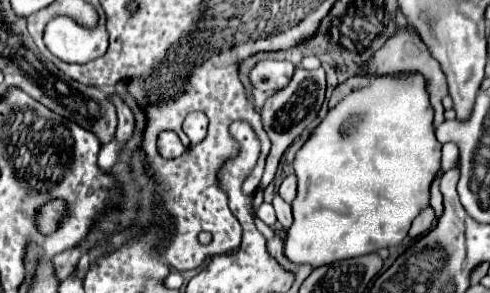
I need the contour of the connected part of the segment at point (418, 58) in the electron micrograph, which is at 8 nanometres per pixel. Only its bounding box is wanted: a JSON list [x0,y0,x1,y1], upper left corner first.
[367,29,449,127]

